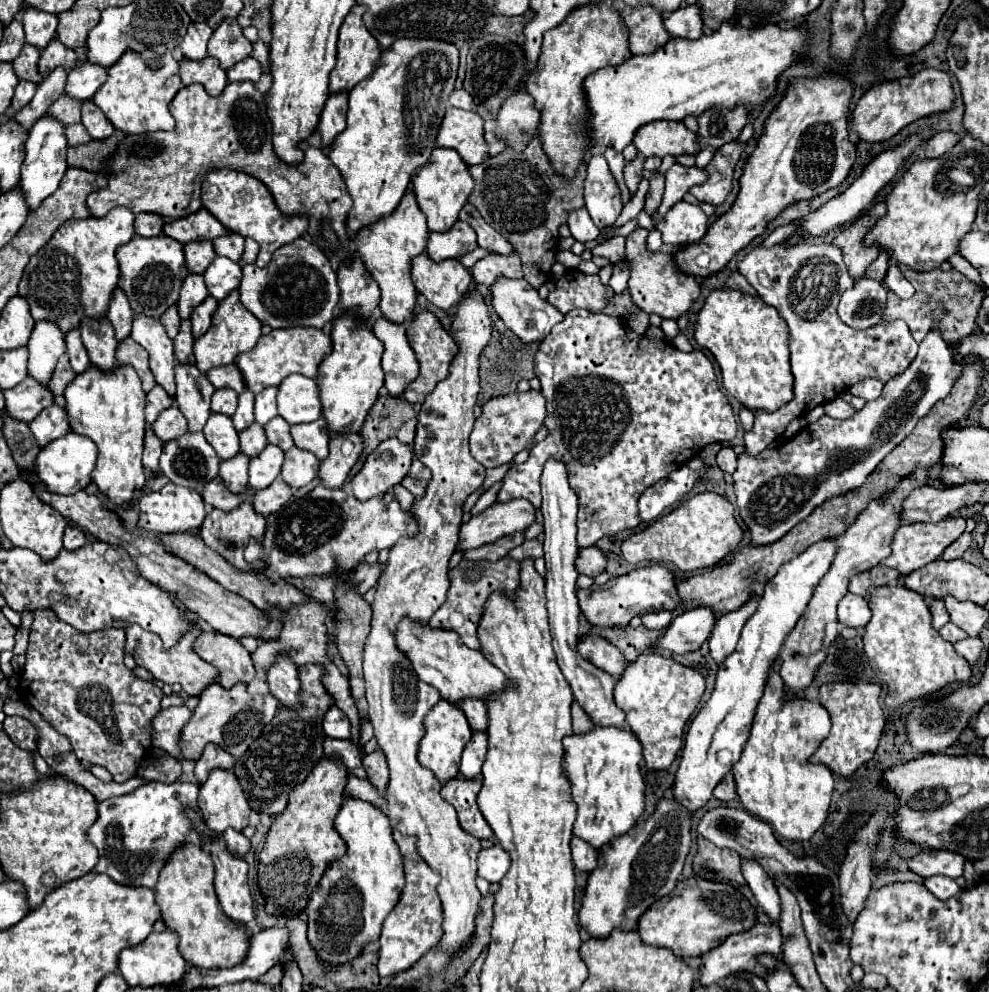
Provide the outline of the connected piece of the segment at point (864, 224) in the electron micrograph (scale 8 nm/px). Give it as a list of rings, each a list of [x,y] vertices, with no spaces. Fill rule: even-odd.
[[[867,216],[857,218],[853,224],[845,226],[837,238],[833,240],[833,246],[837,246],[843,252],[843,260],[847,264],[847,270],[851,278],[859,280],[863,278],[867,266],[879,256],[879,250],[863,246],[865,232],[873,226],[875,222],[867,222]]]

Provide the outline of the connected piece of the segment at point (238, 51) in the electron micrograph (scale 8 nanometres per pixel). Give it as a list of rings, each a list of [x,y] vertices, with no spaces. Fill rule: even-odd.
[[[227,18],[227,22],[221,22],[209,40],[209,56],[217,58],[223,70],[251,56],[251,52],[253,44],[243,36],[237,18]]]

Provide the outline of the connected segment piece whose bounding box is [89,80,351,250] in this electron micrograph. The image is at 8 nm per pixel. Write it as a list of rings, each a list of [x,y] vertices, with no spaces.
[[[229,82],[219,96],[207,94],[201,84],[183,86],[171,101],[169,110],[177,122],[173,132],[135,134],[127,136],[119,144],[109,162],[109,188],[97,190],[89,198],[93,216],[105,216],[115,206],[125,206],[135,214],[155,212],[165,220],[189,216],[199,210],[191,206],[197,180],[201,182],[201,176],[217,168],[235,168],[259,178],[271,190],[281,212],[289,216],[307,214],[317,220],[331,222],[341,244],[329,246],[321,240],[321,248],[349,248],[345,218],[347,210],[351,210],[351,196],[341,172],[323,150],[311,148],[307,142],[299,144],[299,150],[305,154],[301,164],[287,166],[287,162],[277,158],[271,142],[267,102],[253,82]]]

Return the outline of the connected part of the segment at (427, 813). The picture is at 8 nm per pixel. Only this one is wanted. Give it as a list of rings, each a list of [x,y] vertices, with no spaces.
[[[471,286],[469,288],[469,296],[463,298],[455,318],[453,318],[453,326],[451,326],[453,338],[459,344],[459,354],[453,358],[451,368],[449,368],[449,376],[445,380],[441,380],[435,390],[425,398],[425,402],[421,404],[421,412],[419,412],[419,424],[417,424],[417,436],[415,436],[415,456],[433,472],[433,478],[427,486],[425,496],[415,504],[415,514],[419,514],[419,538],[415,538],[415,542],[403,538],[403,542],[397,542],[391,550],[389,550],[389,564],[385,568],[385,572],[379,578],[377,584],[377,592],[375,592],[375,602],[373,602],[373,622],[371,622],[371,632],[367,636],[367,644],[365,644],[365,660],[363,660],[363,670],[365,670],[365,686],[367,686],[367,702],[369,702],[369,720],[373,724],[375,730],[375,738],[379,748],[385,752],[387,756],[387,764],[389,764],[389,786],[387,786],[387,816],[391,820],[391,826],[395,830],[399,830],[401,834],[413,834],[417,836],[417,850],[421,854],[421,858],[437,872],[441,874],[441,882],[437,886],[437,894],[441,898],[443,904],[443,938],[437,942],[437,948],[443,950],[447,956],[455,956],[457,952],[463,952],[469,944],[471,938],[475,938],[475,920],[479,916],[479,902],[481,902],[481,892],[477,890],[475,884],[475,876],[477,876],[477,854],[481,850],[479,840],[471,834],[467,834],[459,822],[457,822],[457,812],[455,808],[441,798],[439,790],[441,784],[435,778],[435,774],[431,774],[431,770],[423,768],[417,760],[417,752],[419,752],[419,742],[425,734],[425,716],[431,712],[431,708],[439,702],[441,694],[439,690],[435,690],[433,686],[427,686],[419,680],[419,676],[415,674],[409,658],[395,646],[395,634],[397,634],[397,624],[403,618],[409,618],[413,622],[419,624],[427,624],[429,618],[433,616],[433,612],[445,602],[447,590],[449,590],[449,560],[459,544],[459,528],[461,528],[461,506],[467,500],[467,496],[477,490],[483,484],[485,478],[485,468],[479,466],[479,462],[475,462],[471,458],[469,452],[469,434],[473,430],[473,406],[477,402],[477,394],[479,394],[479,352],[481,348],[489,342],[491,336],[491,316],[487,312],[487,306],[483,304],[481,296],[477,294],[477,290]]]

